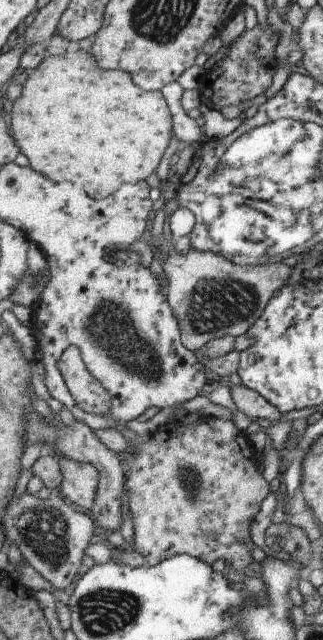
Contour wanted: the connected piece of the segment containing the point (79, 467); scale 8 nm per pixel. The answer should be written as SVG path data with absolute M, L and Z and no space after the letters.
M60 452L52 453L59 461L63 473L63 483L60 492L70 501L91 509L95 497L100 492L101 479L96 466L88 462L79 462Z

